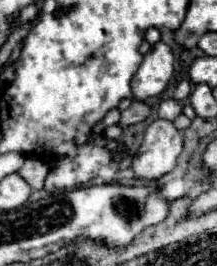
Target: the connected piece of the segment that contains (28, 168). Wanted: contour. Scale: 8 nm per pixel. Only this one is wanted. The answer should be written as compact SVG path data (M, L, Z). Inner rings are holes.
M29 156L23 164L23 168L17 172L33 190L41 190L43 188L43 182L45 182L45 176L49 172L49 164L43 162L41 158L35 158L35 156Z

